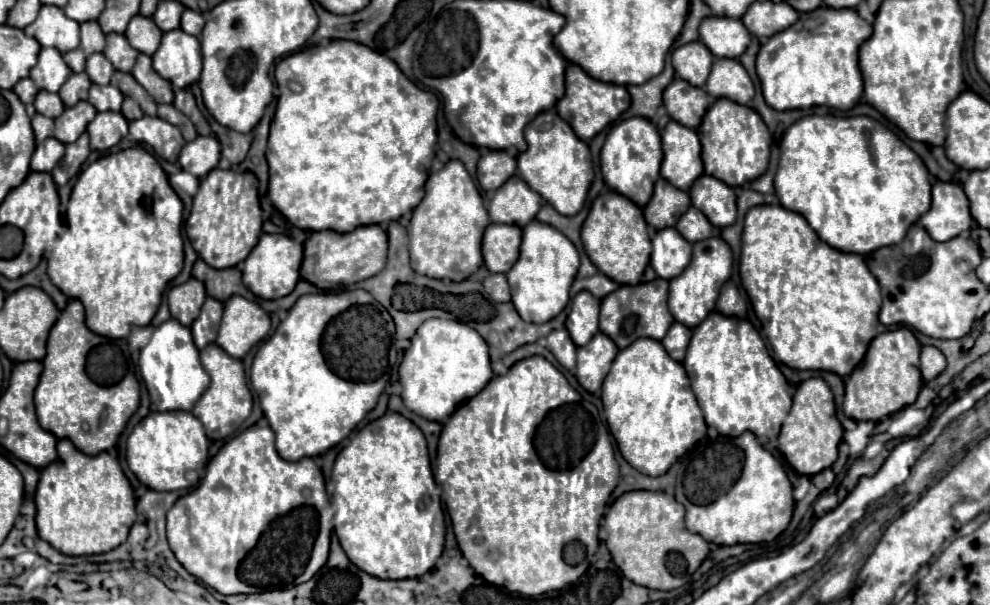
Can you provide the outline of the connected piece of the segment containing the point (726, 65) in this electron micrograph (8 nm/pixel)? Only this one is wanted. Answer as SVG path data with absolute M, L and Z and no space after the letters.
M716 58L706 92L714 98L730 98L738 104L748 104L754 96L754 84L744 66L734 58Z

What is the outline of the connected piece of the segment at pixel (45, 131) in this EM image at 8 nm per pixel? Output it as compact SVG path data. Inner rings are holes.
M34 114L34 118L32 118L32 130L34 130L38 142L46 140L48 136L52 136L52 126L54 126L52 118L46 118L42 114Z

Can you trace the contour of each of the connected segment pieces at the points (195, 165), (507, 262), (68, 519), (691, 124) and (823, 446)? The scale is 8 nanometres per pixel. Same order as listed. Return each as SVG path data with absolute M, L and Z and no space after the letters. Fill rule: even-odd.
M198 136L188 142L180 152L180 166L194 174L196 178L204 178L210 170L218 166L220 160L220 142L214 136Z
M488 224L482 238L482 258L490 272L508 272L518 258L522 230L518 226Z
M58 440L58 458L40 470L36 488L36 528L42 540L70 556L100 554L122 544L136 520L134 490L116 456L82 454L70 440Z
M674 78L674 82L664 90L664 108L668 116L688 128L698 128L708 104L708 94L702 88L690 86L682 78Z
M808 378L798 386L794 394L792 410L786 422L782 424L778 448L784 454L786 462L796 472L814 476L824 468L832 466L834 460L838 458L838 444L842 440L843 432L842 424L836 418L836 406L834 406L834 396L830 386L822 378Z

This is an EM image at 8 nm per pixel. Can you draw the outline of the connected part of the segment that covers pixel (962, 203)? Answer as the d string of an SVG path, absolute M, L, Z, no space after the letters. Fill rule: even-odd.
M936 182L932 186L932 206L920 218L920 224L936 242L946 242L970 230L974 220L970 218L962 186L956 182Z

